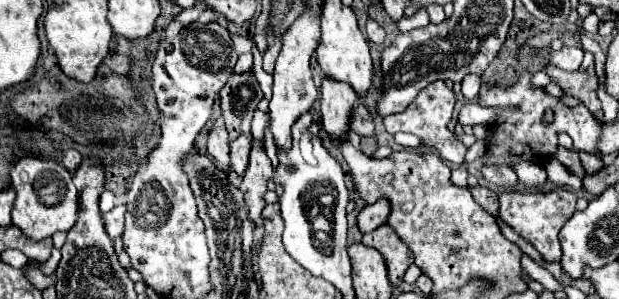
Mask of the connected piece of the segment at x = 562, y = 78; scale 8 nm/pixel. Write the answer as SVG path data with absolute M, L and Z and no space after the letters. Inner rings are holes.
M584 52L584 62L578 68L578 72L564 72L564 70L552 66L552 64L548 64L544 70L550 74L550 78L554 82L558 82L564 88L564 92L568 96L580 98L590 108L590 112L594 112L594 116L598 120L602 120L600 100L596 98L598 78L596 78L596 72L594 72L594 56L592 56L592 52Z

